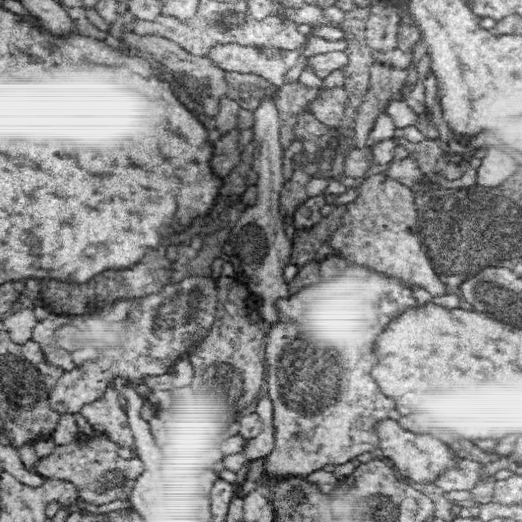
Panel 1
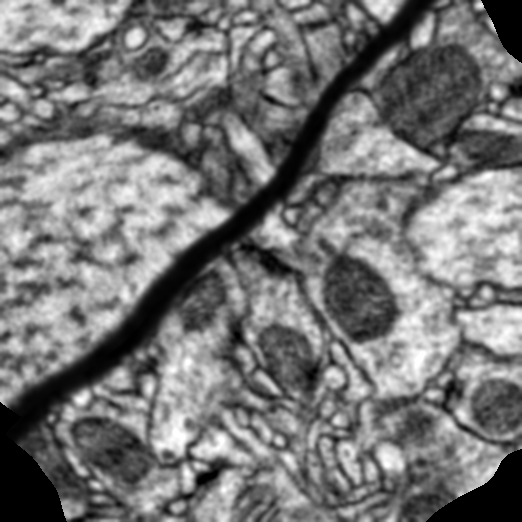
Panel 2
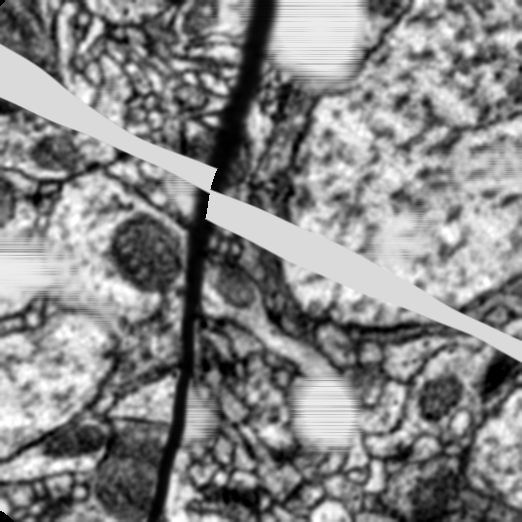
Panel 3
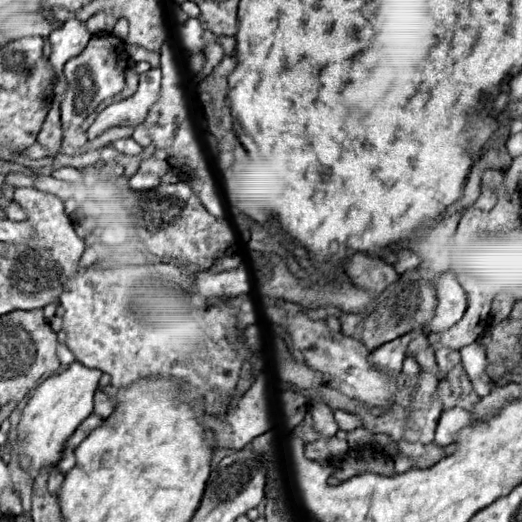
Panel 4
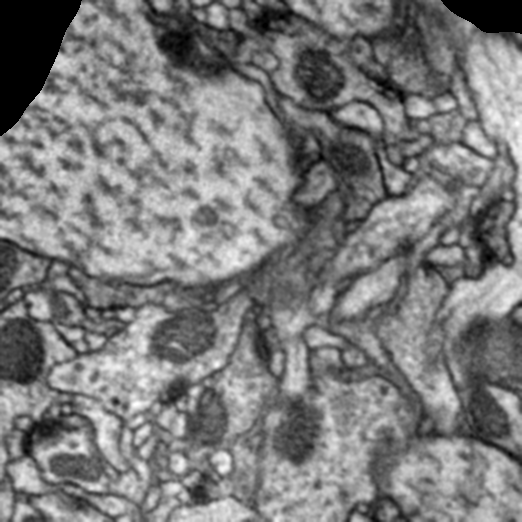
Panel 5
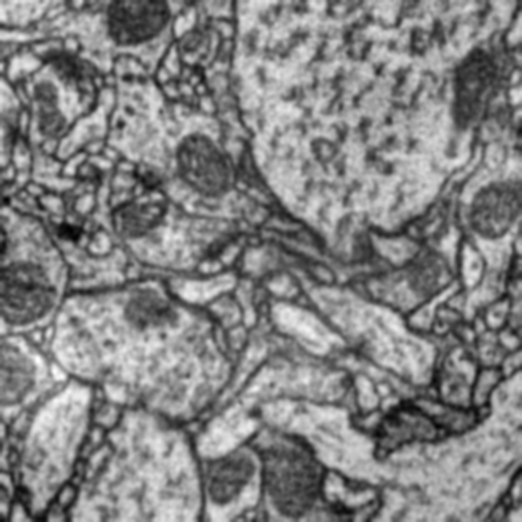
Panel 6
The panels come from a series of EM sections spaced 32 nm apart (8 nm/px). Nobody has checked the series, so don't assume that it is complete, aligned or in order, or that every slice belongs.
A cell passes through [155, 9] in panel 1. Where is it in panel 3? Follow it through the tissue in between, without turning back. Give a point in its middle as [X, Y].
[519, 329]

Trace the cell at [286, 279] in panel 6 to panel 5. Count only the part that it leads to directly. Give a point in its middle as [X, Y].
[324, 294]

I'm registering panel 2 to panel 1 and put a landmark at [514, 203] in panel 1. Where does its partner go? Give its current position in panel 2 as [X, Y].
[453, 47]

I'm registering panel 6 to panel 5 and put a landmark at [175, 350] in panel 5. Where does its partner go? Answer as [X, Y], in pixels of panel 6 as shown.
[189, 165]

